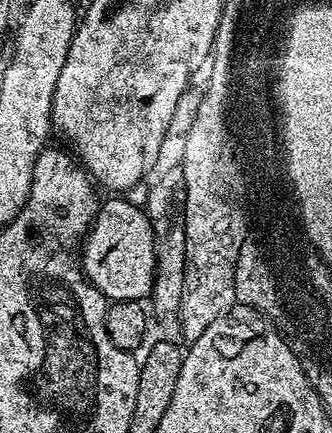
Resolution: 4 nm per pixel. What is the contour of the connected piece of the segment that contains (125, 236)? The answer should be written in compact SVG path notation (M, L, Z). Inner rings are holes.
M109 198L100 205L89 232L79 249L81 269L98 288L106 301L144 301L152 293L157 269L153 227L140 203L132 204L129 198Z

